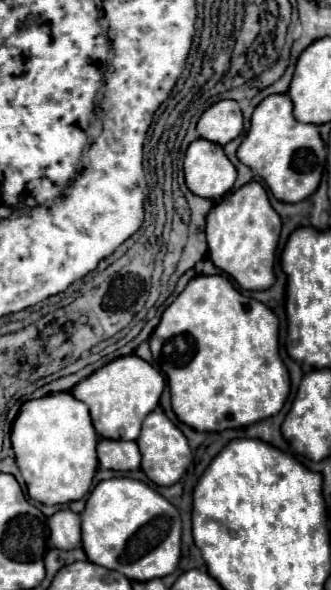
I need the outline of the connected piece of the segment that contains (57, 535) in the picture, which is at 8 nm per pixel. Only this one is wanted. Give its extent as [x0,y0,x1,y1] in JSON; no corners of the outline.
[48,509,80,551]

